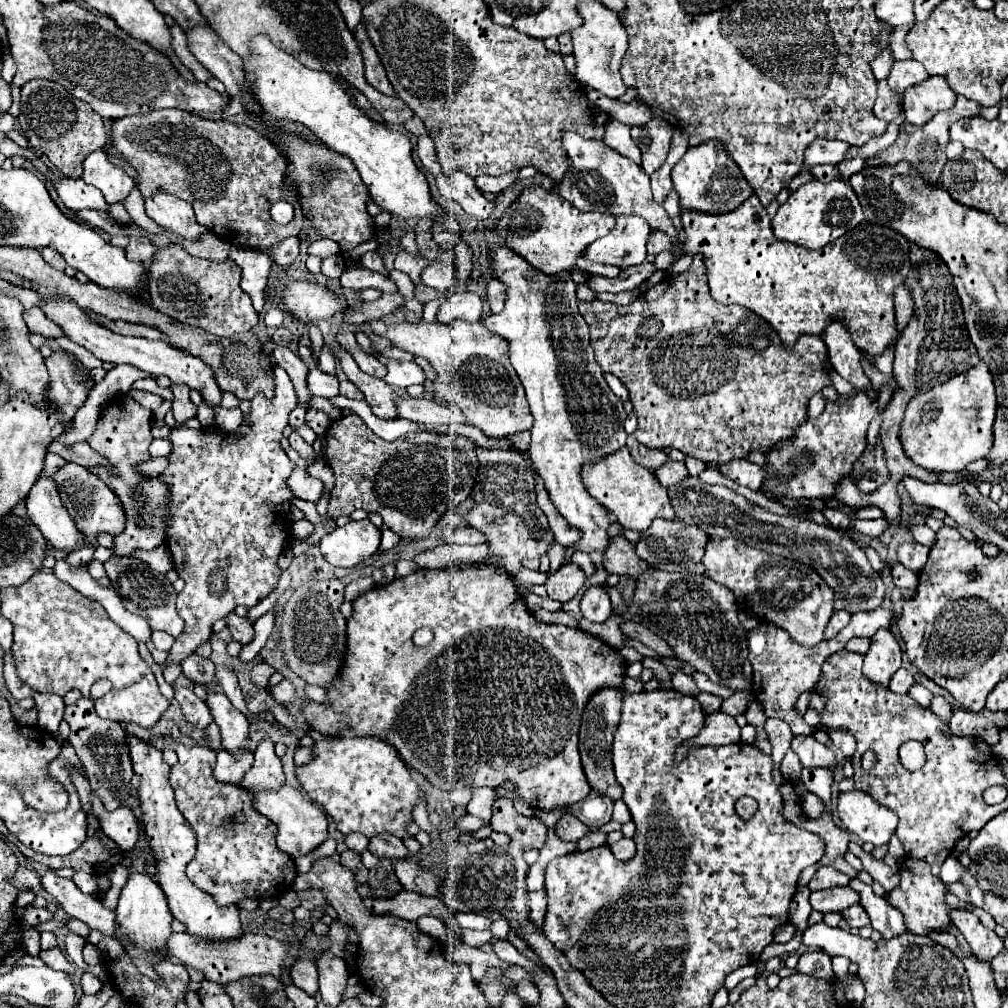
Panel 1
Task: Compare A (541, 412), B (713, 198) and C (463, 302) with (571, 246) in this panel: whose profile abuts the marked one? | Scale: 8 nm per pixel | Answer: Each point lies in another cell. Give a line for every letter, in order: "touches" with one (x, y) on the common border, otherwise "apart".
A: touches (531, 263)
B: apart
C: apart

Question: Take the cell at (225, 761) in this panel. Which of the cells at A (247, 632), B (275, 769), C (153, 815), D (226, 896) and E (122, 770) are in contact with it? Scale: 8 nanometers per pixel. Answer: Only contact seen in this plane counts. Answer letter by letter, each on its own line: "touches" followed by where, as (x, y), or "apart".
A: apart
B: touches (249, 769)
C: apart
D: touches (218, 780)
E: apart

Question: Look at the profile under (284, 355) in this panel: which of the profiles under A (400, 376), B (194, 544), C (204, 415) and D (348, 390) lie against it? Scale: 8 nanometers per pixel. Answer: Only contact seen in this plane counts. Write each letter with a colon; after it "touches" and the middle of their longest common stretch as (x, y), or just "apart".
A: apart
B: touches (291, 381)
C: apart
D: apart

